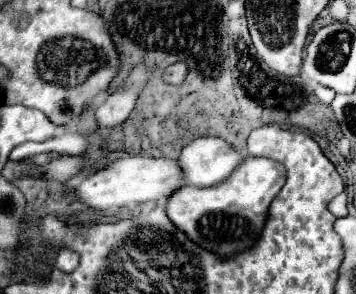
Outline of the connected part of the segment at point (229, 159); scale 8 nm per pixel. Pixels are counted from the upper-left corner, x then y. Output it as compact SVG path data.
M198 137L178 157L184 183L194 187L210 187L224 181L240 161L242 155L220 137Z

